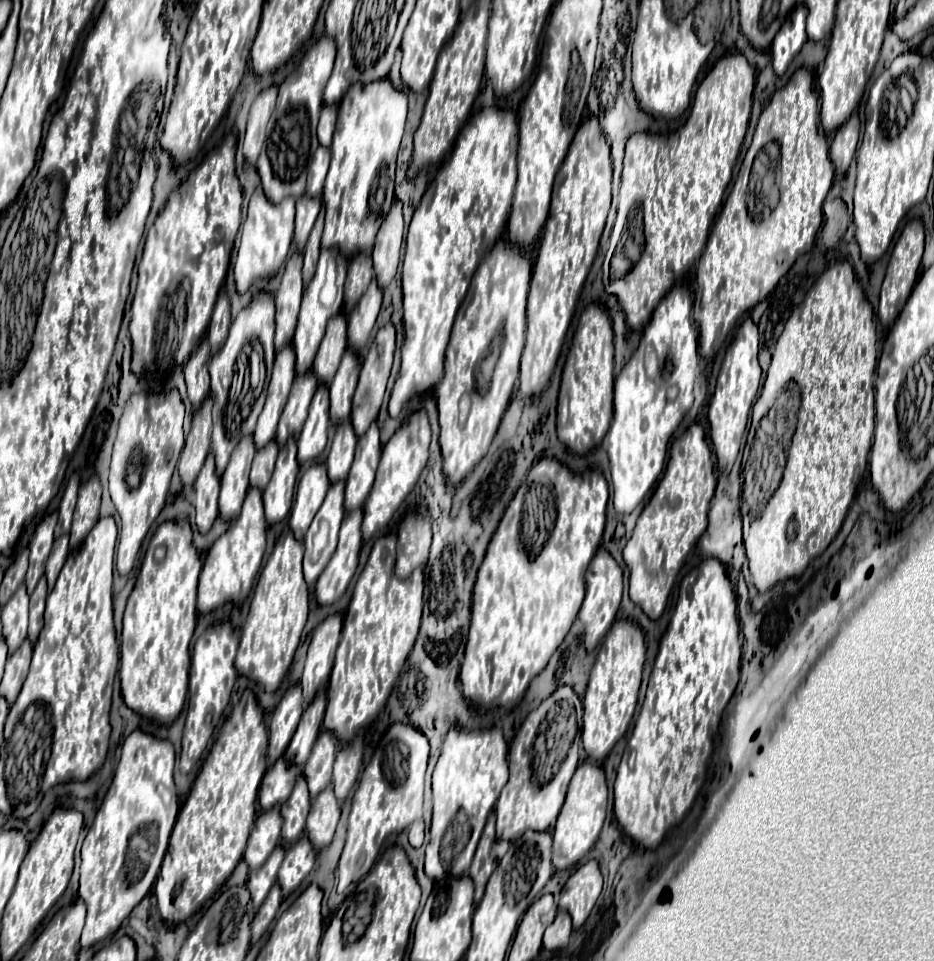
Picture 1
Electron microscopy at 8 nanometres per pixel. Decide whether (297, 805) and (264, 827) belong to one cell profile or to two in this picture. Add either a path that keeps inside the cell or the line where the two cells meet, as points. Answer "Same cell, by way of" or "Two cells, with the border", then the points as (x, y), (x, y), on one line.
Two cells, with the border (282, 817), (282, 843)

